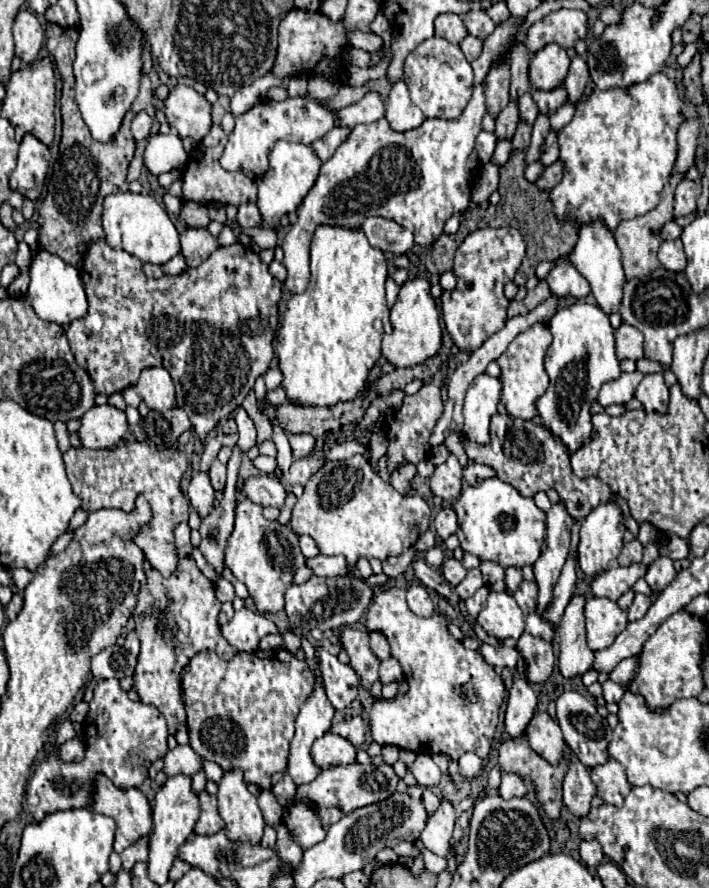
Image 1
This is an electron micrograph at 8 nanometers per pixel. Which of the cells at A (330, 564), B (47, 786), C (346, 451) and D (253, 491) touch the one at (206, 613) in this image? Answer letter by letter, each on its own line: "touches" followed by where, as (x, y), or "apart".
A: apart
B: touches (159, 713)
C: apart
D: apart

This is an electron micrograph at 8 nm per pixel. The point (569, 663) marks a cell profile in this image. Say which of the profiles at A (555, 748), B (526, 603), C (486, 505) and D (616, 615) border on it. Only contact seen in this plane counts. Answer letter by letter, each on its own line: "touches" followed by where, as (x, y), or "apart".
A: apart
B: apart
C: apart
D: touches (585, 628)

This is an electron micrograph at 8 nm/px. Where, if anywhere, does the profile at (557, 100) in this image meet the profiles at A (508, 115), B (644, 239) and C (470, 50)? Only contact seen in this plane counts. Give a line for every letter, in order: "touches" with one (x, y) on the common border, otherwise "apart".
A: apart
B: apart
C: apart

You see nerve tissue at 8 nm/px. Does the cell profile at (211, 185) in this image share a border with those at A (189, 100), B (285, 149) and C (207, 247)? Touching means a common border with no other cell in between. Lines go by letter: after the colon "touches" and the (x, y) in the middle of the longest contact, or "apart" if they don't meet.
A: touches (206, 135)
B: touches (257, 191)
C: apart

